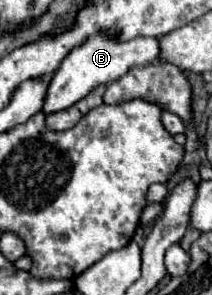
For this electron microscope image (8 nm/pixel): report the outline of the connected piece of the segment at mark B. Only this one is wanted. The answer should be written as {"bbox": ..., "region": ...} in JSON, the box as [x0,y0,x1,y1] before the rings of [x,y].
{"bbox":[41,34,159,114],"region":[[[97,34],[93,38],[89,38],[83,46],[77,46],[69,52],[69,56],[63,60],[63,64],[59,66],[59,70],[53,74],[49,88],[47,88],[47,96],[45,96],[45,104],[41,108],[41,112],[45,114],[53,114],[53,112],[61,112],[69,106],[73,106],[77,100],[83,100],[93,88],[97,86],[107,86],[113,80],[125,76],[125,72],[129,72],[131,68],[141,68],[141,66],[149,66],[153,62],[157,62],[159,58],[159,42],[157,38],[133,38],[129,42],[119,42],[117,38],[111,38],[107,34]]]}

